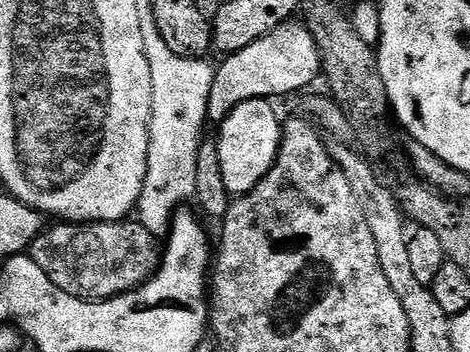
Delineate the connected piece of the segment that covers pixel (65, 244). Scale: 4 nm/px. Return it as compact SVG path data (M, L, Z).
M137 220L125 221L91 221L89 223L54 223L43 231L28 248L28 255L36 263L36 267L73 297L81 301L107 301L122 293L130 293L143 282L149 281L160 260L160 241Z

